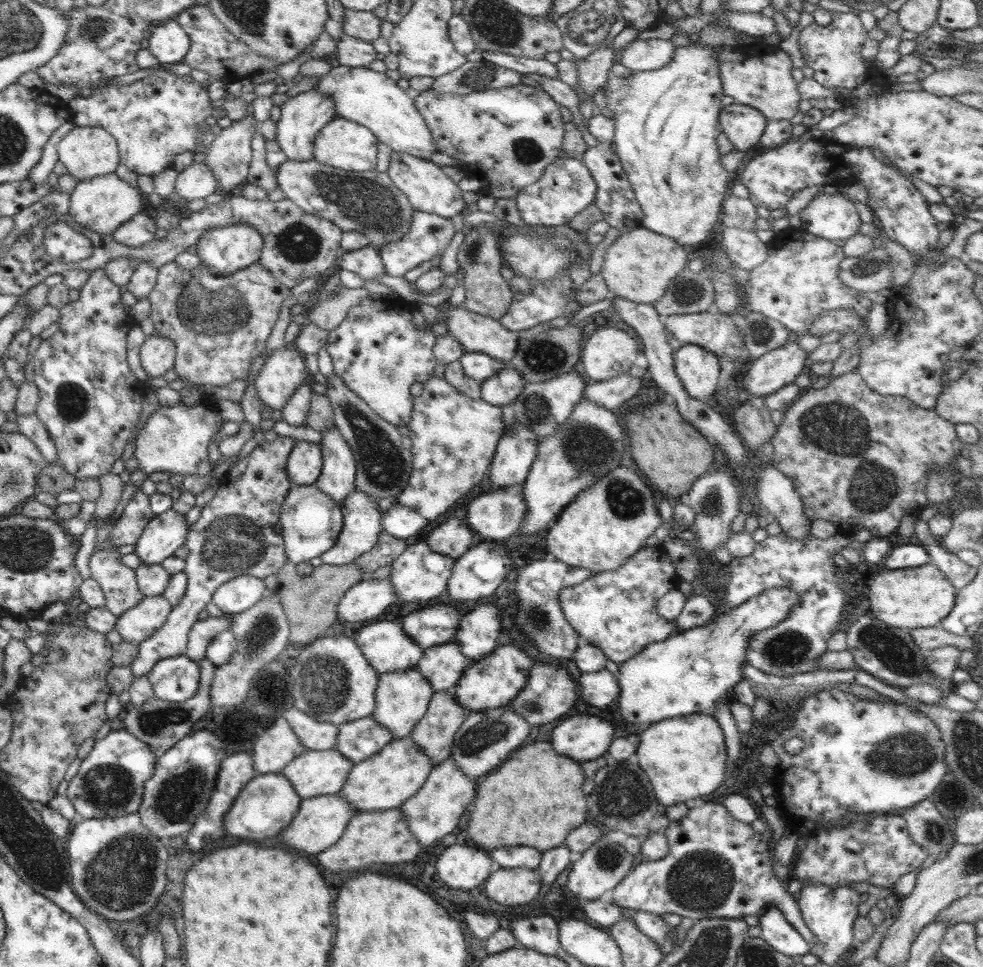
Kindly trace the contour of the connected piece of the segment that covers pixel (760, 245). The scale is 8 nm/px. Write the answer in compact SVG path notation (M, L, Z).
M725 226L717 240L729 258L744 270L750 271L768 259L768 245L760 241L752 230Z

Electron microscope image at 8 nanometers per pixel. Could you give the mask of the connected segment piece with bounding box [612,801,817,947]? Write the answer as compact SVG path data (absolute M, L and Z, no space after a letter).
M712 802L704 803L700 807L697 808L689 808L688 814L684 816L684 818L680 818L680 820L675 820L674 822L670 822L665 830L662 832L669 844L668 854L664 858L656 861L646 862L644 860L639 859L633 869L614 887L614 895L612 896L613 904L616 906L620 906L620 908L628 908L629 910L642 910L644 912L657 914L662 916L663 914L679 914L684 918L692 918L695 922L702 919L709 918L744 918L745 916L759 916L765 911L768 907L776 906L780 911L784 913L784 917L786 920L794 926L794 929L803 936L806 942L809 943L810 946L813 947L813 944L817 942L815 940L815 936L810 933L808 926L804 922L801 914L801 910L799 908L799 904L792 898L792 895L788 893L786 888L786 882L781 881L776 875L774 875L774 868L772 867L772 859L768 841L762 840L760 837L760 833L756 832L749 823L736 819L730 811L726 809L724 804L720 802Z

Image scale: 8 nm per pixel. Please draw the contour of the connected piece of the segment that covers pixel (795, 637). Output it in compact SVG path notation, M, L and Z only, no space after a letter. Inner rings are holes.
M781 533L757 542L750 556L732 561L729 570L733 574L722 604L724 614L771 589L785 587L797 595L796 605L790 609L788 617L748 637L747 664L778 678L819 669L820 656L828 650L826 642L843 626L849 611L847 597L836 584L837 565L834 563L834 554L846 545L853 545L853 538L838 533L828 539L811 537L806 540L796 540Z

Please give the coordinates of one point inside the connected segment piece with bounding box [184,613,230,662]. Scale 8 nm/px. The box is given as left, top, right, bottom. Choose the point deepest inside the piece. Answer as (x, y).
(203, 631)

